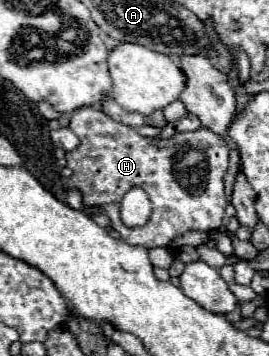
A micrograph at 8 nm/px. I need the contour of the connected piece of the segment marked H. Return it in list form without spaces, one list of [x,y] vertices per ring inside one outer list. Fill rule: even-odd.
[[[81,107],[75,111],[69,129],[75,131],[81,143],[65,155],[67,167],[73,169],[73,177],[65,181],[65,187],[77,187],[83,193],[85,207],[103,207],[111,219],[111,227],[119,231],[125,243],[157,249],[169,247],[187,231],[209,233],[221,227],[225,215],[223,175],[229,167],[229,147],[213,131],[201,127],[159,143],[111,119],[101,107]],[[133,187],[141,187],[153,203],[151,219],[135,229],[125,227],[119,217],[119,203]]]

